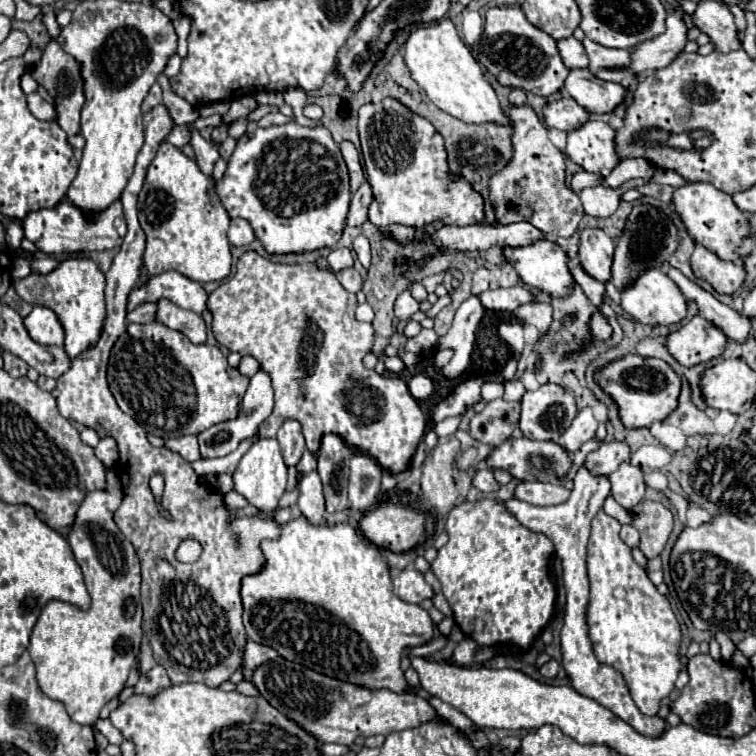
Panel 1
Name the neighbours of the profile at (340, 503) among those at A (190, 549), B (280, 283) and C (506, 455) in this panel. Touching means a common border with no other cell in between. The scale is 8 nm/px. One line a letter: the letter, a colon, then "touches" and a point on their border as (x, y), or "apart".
A: apart
B: touches (339, 437)
C: apart

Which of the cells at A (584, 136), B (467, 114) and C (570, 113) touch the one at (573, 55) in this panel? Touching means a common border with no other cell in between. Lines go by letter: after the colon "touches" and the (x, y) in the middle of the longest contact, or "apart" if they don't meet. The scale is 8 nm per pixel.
A: apart
B: apart
C: apart

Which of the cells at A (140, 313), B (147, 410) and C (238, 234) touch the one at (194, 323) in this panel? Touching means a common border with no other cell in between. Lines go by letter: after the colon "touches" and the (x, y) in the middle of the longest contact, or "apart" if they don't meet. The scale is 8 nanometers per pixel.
A: touches (155, 311)
B: touches (180, 332)
C: apart

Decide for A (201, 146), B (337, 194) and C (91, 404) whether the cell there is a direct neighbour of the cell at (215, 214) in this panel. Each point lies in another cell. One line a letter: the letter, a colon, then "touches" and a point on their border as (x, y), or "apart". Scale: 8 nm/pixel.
A: touches (201, 170)
B: touches (220, 200)
C: touches (137, 202)

